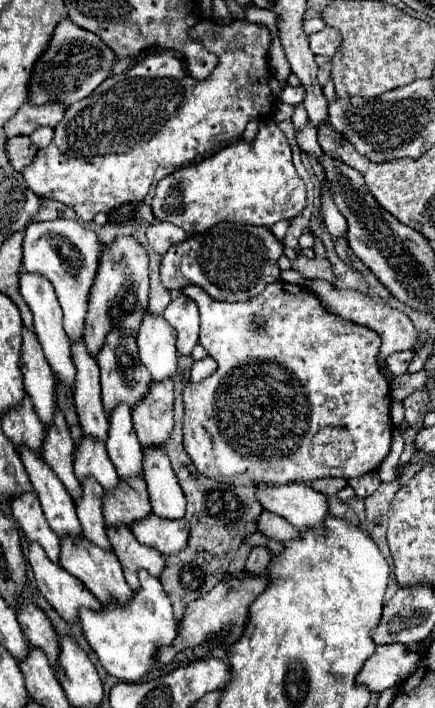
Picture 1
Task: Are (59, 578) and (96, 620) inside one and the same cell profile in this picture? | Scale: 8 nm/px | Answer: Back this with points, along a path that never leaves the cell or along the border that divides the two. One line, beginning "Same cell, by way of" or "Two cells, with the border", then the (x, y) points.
Two cells, with the border (77, 621), (80, 608), (86, 607), (87, 609), (93, 611), (100, 611), (102, 604)

